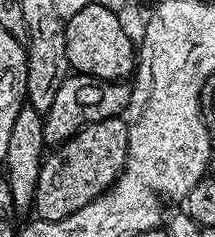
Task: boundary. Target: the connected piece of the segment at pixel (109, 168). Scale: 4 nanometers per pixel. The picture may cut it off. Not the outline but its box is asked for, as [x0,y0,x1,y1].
[33,117,127,221]

